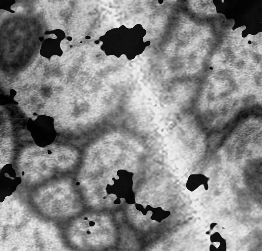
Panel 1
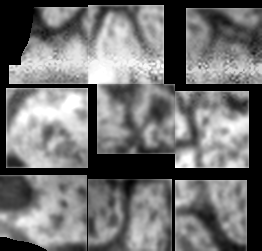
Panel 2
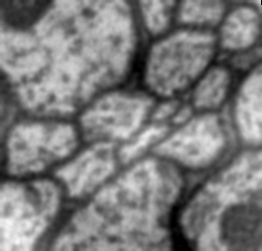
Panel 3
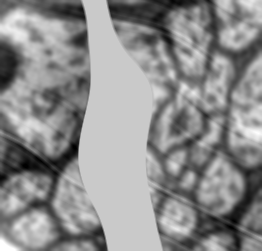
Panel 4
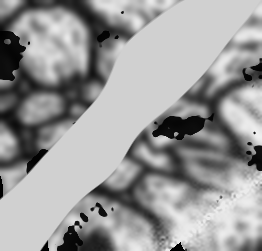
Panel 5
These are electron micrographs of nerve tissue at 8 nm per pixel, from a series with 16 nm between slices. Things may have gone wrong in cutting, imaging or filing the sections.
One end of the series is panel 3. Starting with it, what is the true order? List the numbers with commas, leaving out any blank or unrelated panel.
3, 1, 5, 2, 4

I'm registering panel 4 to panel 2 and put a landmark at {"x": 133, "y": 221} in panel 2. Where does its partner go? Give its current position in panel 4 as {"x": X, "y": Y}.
{"x": 175, "y": 37}

